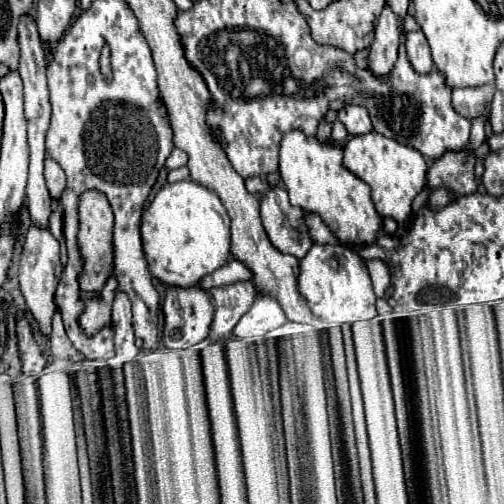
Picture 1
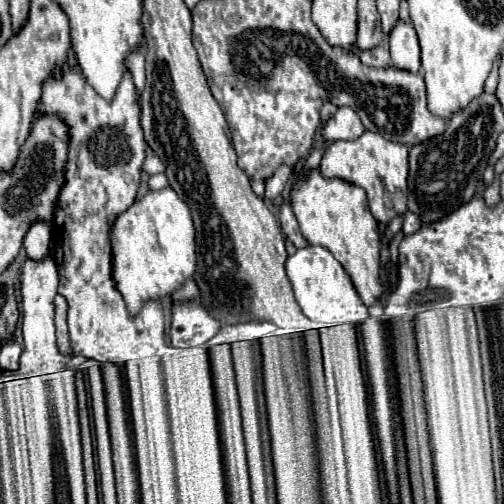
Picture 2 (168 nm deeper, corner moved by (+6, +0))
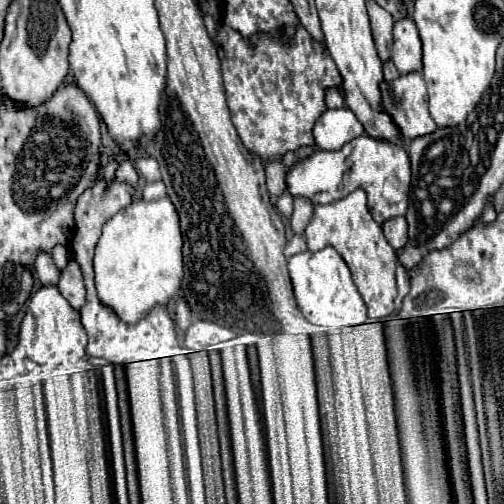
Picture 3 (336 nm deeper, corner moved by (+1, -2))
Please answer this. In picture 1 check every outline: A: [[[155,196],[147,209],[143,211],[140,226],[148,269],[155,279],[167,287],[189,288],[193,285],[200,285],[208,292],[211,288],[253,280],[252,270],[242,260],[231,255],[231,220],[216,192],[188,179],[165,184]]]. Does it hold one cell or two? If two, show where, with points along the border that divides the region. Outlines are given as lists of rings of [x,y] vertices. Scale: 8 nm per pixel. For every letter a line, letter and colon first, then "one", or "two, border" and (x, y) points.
A: two, border (231, 255), (224, 265), (209, 273), (200, 284)

